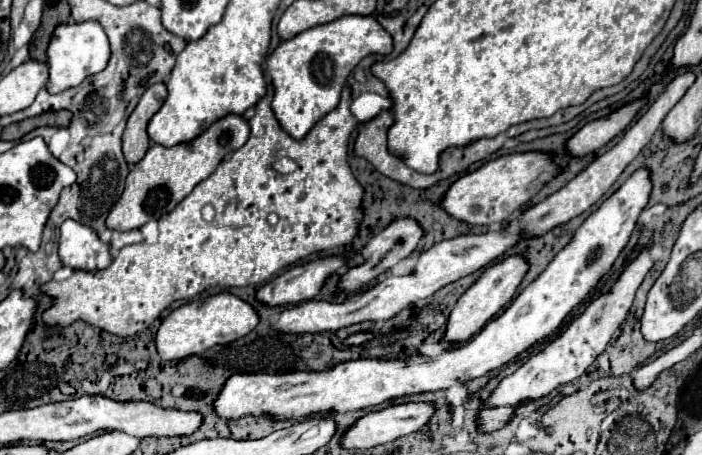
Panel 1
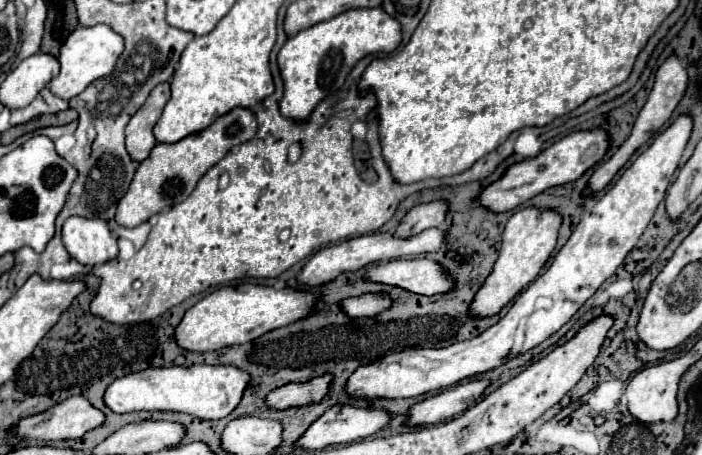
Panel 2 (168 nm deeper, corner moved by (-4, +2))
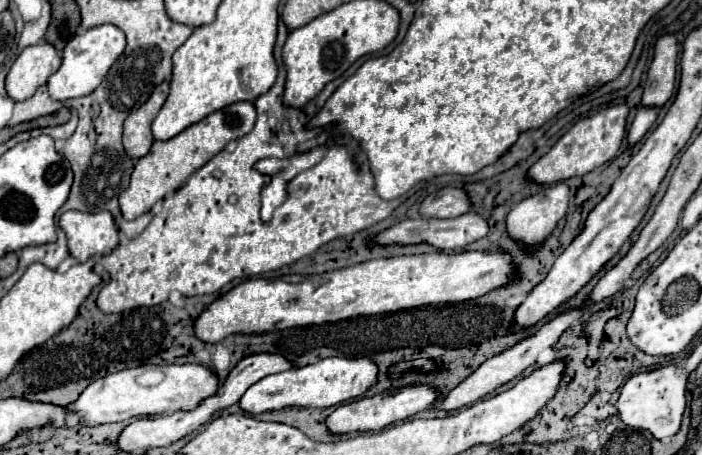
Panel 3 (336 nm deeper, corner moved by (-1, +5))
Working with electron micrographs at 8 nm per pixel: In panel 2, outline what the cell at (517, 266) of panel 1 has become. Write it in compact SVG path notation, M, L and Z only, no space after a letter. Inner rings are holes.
M524 207L516 211L502 233L502 249L500 257L494 263L492 273L486 277L484 285L476 291L472 303L470 303L470 315L478 317L492 317L498 315L502 307L506 307L528 283L536 279L544 263L548 261L560 229L562 217L550 209L536 209L536 207Z

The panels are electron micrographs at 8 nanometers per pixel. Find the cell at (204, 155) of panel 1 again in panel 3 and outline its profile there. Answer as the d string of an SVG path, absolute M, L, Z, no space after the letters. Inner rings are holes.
M235 102L227 108L221 108L219 112L211 112L211 116L205 116L199 124L193 124L191 128L185 128L175 138L165 142L153 142L147 156L139 158L135 164L135 170L131 174L131 182L125 192L119 196L119 206L125 220L135 220L141 214L149 212L151 206L157 200L163 200L167 192L173 192L185 184L185 180L199 170L203 164L207 164L223 146L231 140L237 140L245 134L249 134L255 126L255 106L251 102Z

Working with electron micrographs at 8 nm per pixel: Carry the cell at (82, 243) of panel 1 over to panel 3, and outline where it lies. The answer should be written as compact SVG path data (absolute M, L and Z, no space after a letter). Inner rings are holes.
M69 210L59 218L61 230L67 234L69 252L77 262L93 256L109 254L119 244L119 230L111 212L79 212Z

